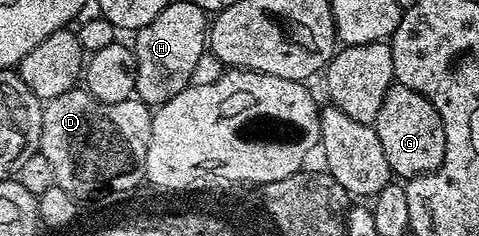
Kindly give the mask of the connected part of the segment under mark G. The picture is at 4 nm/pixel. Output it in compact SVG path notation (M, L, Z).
M393 83L382 102L382 110L378 110L374 127L378 142L382 142L382 150L386 150L386 162L390 162L397 177L424 176L442 166L442 158L446 154L446 134L442 118L422 94Z

